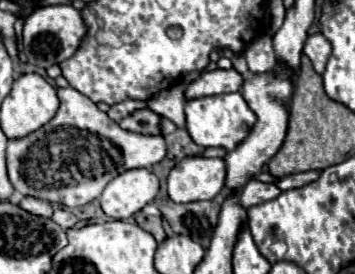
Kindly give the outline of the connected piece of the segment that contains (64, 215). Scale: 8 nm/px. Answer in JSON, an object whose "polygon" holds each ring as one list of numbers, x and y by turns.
{"polygon":[[56,207,56,209,54,209,52,219,54,219,62,229,72,229,72,227,78,223,78,217,72,215,68,209,62,209,62,207]]}

